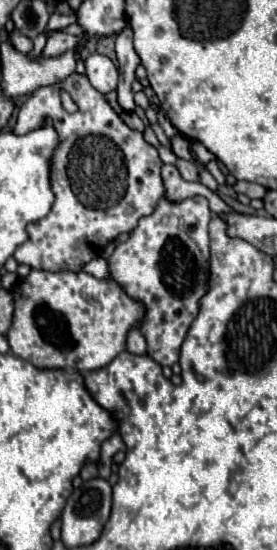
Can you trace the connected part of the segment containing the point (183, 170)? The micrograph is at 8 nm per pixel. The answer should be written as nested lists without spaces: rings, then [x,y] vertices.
[[[178,158],[174,166],[178,168],[178,172],[182,174],[182,178],[184,178],[184,180],[190,180],[190,182],[198,180],[198,170],[196,170],[196,166],[194,166],[192,162],[188,162],[188,160],[182,160],[182,158]]]

